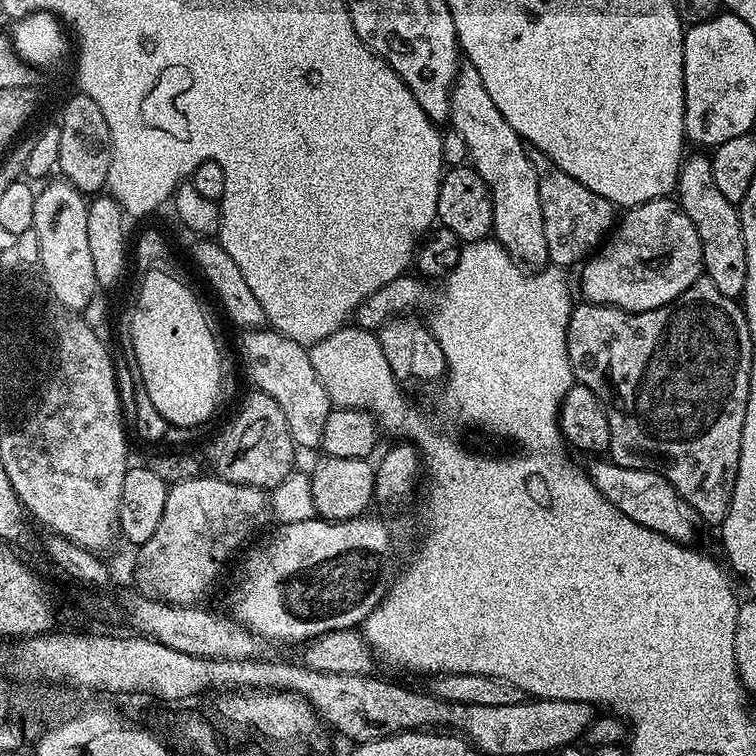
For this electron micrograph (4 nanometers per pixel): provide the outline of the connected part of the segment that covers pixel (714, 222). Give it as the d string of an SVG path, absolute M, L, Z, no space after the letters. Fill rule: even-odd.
M700 150L693 152L696 152L693 156L692 153L685 155L680 165L680 177L676 180L674 192L676 196L680 195L678 205L690 218L701 239L703 275L708 276L726 298L736 300L743 297L746 286L746 242L742 238L740 214L737 205L726 202L714 183L711 155Z

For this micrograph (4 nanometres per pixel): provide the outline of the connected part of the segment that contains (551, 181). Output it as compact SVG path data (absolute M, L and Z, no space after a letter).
M555 166L539 169L538 198L542 202L542 222L546 230L546 250L553 265L576 264L588 260L600 248L602 241L613 231L618 220L617 205L602 194L594 194L566 170Z

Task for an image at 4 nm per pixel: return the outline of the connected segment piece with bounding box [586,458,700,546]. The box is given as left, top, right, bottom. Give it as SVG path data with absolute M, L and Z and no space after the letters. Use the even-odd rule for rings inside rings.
M596 458L592 465L587 465L586 475L594 486L606 498L606 502L614 502L618 510L634 519L646 529L654 530L672 541L678 541L685 546L695 540L696 526L700 524L699 516L689 504L682 499L670 482L655 469L622 467L611 458Z

